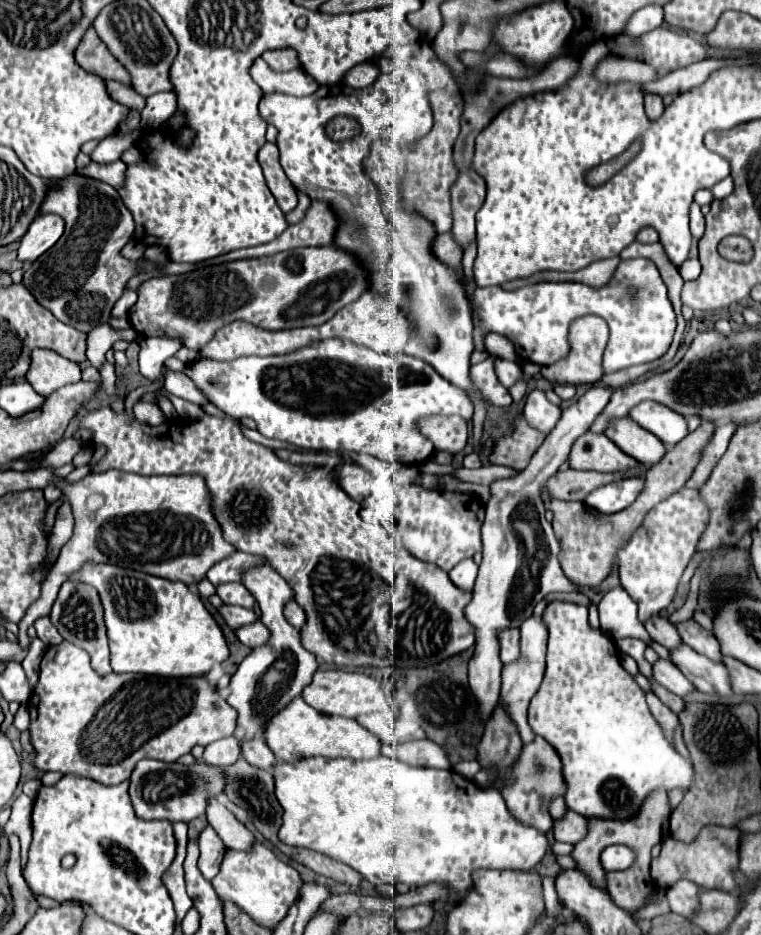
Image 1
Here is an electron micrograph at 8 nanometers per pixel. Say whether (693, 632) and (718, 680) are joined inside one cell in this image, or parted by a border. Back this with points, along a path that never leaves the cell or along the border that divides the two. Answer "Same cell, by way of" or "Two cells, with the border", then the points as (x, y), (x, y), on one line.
Two cells, with the border (682, 643), (693, 648), (698, 654), (707, 656), (710, 660), (715, 660), (717, 663), (721, 661)

